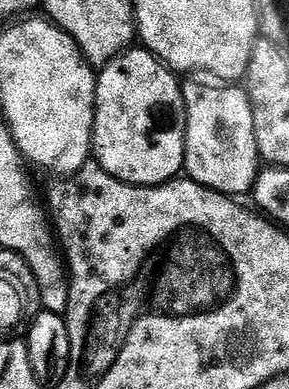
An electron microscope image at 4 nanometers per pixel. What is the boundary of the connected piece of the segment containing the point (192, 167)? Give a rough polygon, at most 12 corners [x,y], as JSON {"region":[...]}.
{"region":[[182,86],[183,173],[251,195],[262,159],[243,89]]}

